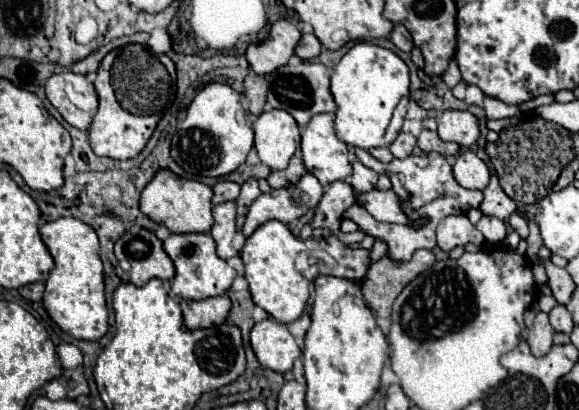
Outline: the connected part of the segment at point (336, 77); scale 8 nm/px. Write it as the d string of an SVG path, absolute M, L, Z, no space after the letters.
M357 42L333 68L331 74L331 94L337 102L335 113L335 134L345 144L357 146L357 148L377 148L377 146L389 146L397 134L401 132L401 118L393 118L399 104L407 106L409 102L409 68L407 64L391 50L369 44L369 42Z

